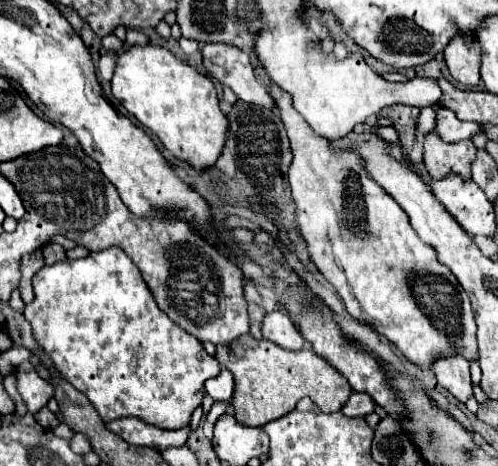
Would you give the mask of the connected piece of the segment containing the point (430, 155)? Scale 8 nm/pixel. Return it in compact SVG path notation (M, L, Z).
M437 131L421 137L423 163L431 177L445 177L447 173L459 173L471 177L471 161L475 159L475 145L471 141L445 143Z

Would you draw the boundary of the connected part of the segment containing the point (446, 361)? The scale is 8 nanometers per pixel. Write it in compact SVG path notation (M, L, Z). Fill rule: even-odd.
M443 357L435 361L433 369L439 385L443 385L451 395L455 395L461 403L467 403L473 397L473 385L469 377L469 363L463 357Z

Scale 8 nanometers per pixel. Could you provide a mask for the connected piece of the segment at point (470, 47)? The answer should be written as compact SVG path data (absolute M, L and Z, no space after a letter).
M463 33L461 37L455 35L449 45L445 47L445 61L449 73L463 85L475 87L479 83L479 61L481 49L475 41L473 33Z

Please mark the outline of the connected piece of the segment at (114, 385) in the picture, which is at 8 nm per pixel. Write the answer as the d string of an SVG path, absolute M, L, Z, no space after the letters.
M109 247L97 253L89 253L83 259L65 259L53 265L45 265L39 273L35 273L33 277L33 289L35 289L35 299L33 303L25 305L25 319L31 323L33 327L33 337L39 341L39 345L49 353L49 357L53 359L57 371L75 387L79 389L83 395L89 397L89 401L95 405L95 409L99 411L99 415L103 417L105 423L119 419L119 417L141 417L143 421L161 427L161 429L181 429L189 423L191 413L195 411L195 407L201 405L203 399L203 385L207 379L217 377L219 375L219 363L215 357L211 357L209 353L205 353L201 341L193 335L189 335L187 331L179 329L179 325L175 325L163 311L159 311L159 307L155 305L155 299L151 299L151 291L147 289L139 269L131 263L131 259L123 253L123 249L119 247Z

